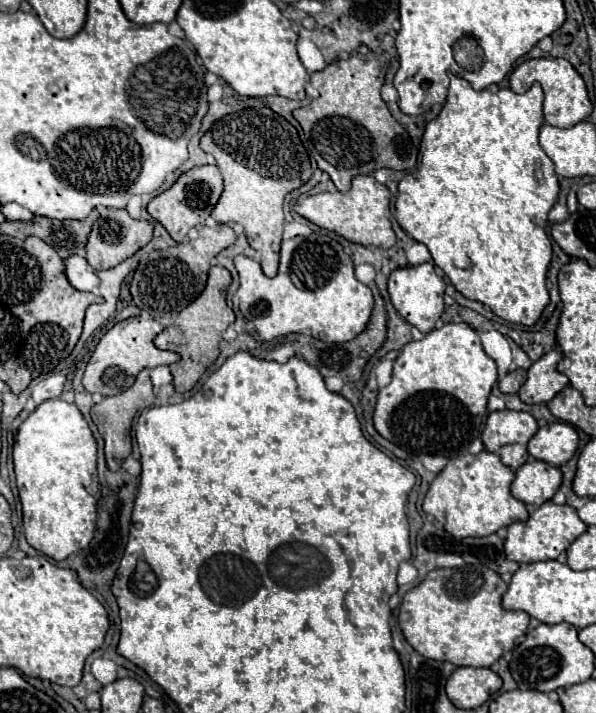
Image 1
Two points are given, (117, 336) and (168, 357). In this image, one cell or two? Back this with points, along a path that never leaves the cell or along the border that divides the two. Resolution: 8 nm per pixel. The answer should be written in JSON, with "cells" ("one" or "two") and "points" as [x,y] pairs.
{"cells":"one","points":[[122,346]]}

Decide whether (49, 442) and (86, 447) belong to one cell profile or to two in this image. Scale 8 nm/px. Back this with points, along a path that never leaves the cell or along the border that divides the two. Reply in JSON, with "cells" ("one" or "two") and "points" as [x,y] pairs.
{"cells":"one","points":[[71,451]]}

